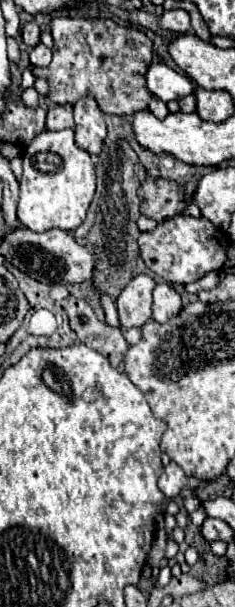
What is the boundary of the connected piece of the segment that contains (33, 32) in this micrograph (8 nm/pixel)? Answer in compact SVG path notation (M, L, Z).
M34 20L26 22L22 26L22 42L26 46L36 46L40 42L40 28L38 28L38 24Z

